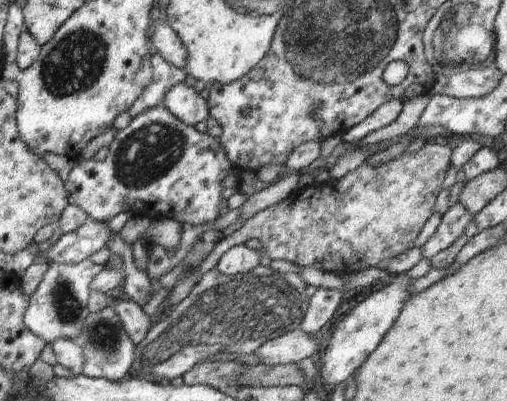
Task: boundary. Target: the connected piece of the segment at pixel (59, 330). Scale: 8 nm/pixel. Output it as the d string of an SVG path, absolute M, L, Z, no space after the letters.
M89 258L76 264L53 263L48 265L35 293L29 296L30 302L23 316L24 324L29 331L41 337L48 344L58 339L75 342L84 330L85 320L91 313L87 308L91 282L105 268L106 265L95 264Z

